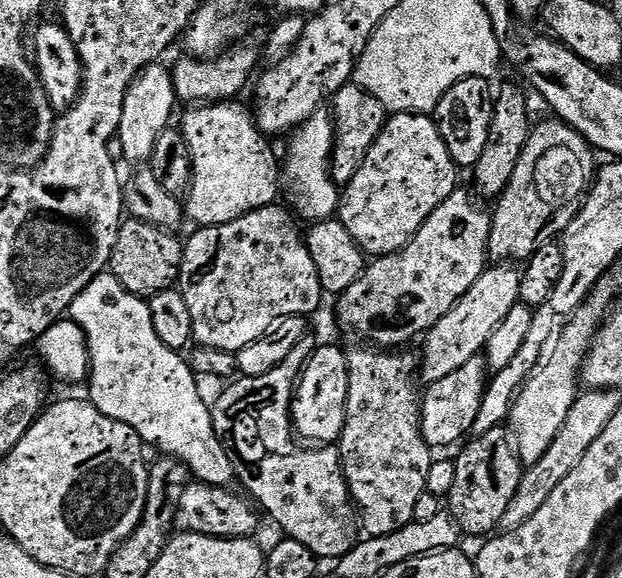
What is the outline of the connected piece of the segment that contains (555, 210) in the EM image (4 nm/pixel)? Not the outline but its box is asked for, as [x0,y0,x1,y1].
[488,118,598,262]

